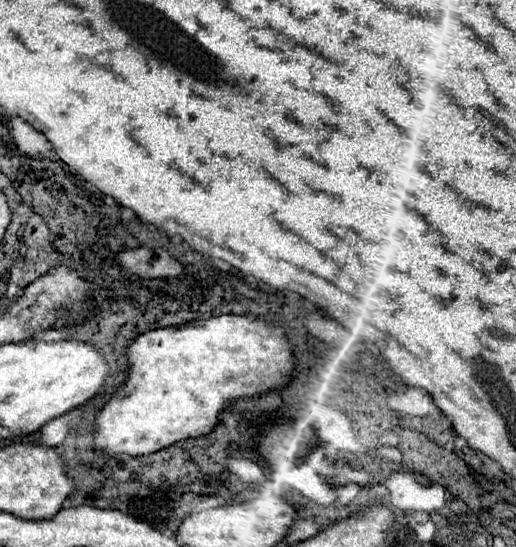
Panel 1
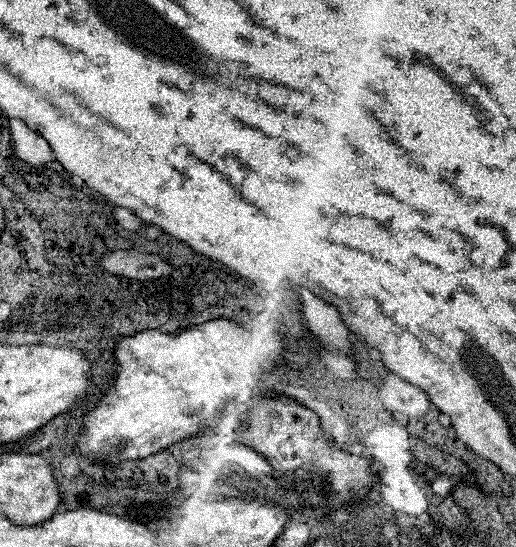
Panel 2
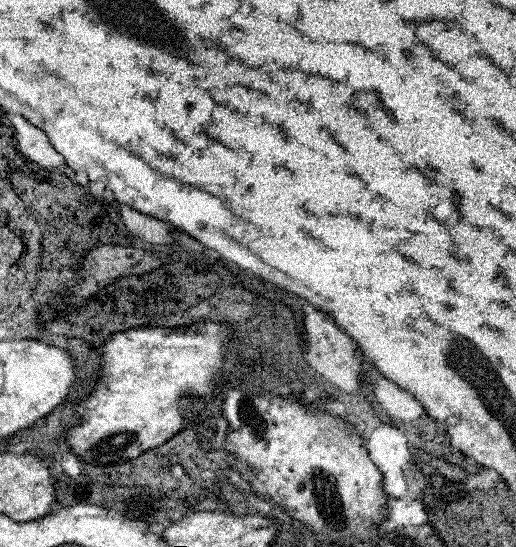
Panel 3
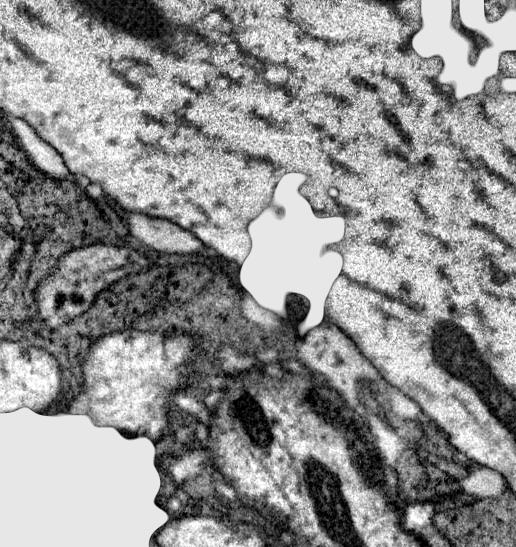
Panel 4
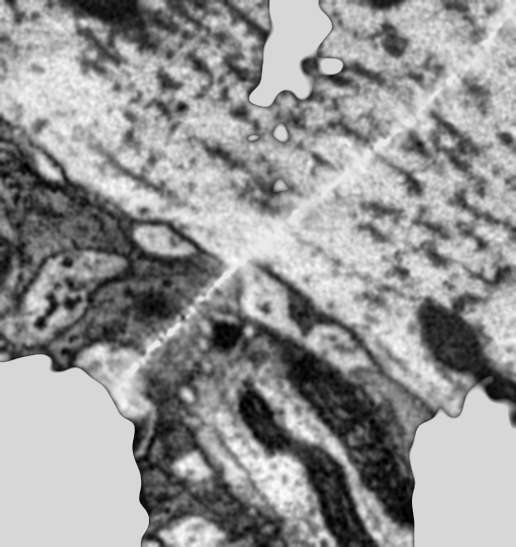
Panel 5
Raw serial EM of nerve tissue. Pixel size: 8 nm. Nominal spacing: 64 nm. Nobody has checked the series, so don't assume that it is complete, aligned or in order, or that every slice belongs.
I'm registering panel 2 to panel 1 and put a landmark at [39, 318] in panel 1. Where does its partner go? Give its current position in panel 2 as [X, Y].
[39, 319]

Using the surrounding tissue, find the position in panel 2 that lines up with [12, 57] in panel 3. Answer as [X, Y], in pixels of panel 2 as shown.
[10, 63]

